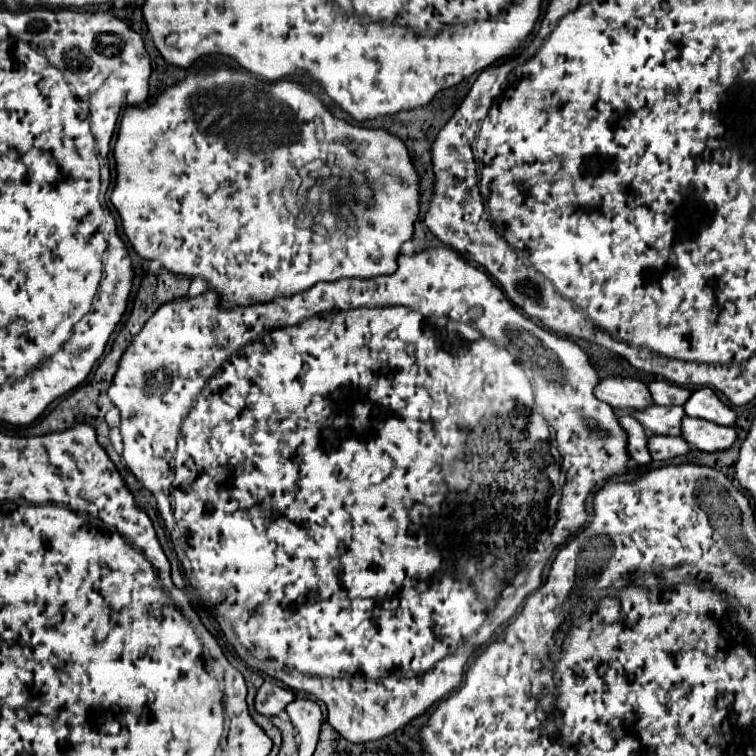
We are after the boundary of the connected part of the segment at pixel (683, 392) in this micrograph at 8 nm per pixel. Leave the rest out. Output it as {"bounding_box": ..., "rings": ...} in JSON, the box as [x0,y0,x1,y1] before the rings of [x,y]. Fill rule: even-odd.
{"bounding_box":[648,380,690,406],"rings":[[[654,380],[648,384],[648,388],[654,404],[660,404],[660,406],[682,406],[690,396],[688,388],[676,386],[668,380]]]}

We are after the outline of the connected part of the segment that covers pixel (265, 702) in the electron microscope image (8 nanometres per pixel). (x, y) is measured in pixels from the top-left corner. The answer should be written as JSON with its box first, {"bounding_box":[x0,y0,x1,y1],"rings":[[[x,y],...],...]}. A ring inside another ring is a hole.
{"bounding_box":[256,682,296,716],"rings":[[[264,682],[256,694],[256,710],[264,716],[278,716],[292,700],[296,692],[278,684],[278,682]]]}

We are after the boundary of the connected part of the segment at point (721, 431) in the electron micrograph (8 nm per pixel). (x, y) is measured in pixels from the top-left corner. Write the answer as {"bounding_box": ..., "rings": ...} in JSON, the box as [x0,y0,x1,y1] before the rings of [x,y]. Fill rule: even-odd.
{"bounding_box":[682,416,736,452],"rings":[[[684,416],[682,418],[682,438],[704,452],[716,452],[716,450],[726,450],[734,444],[736,432],[734,428],[726,428],[708,420],[698,420]]]}

